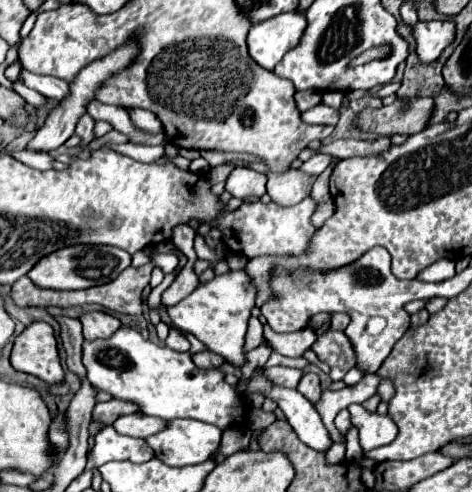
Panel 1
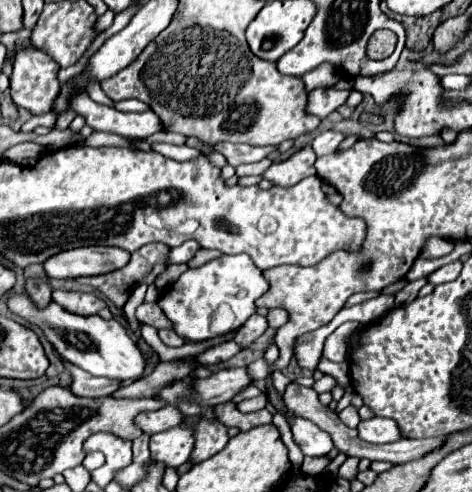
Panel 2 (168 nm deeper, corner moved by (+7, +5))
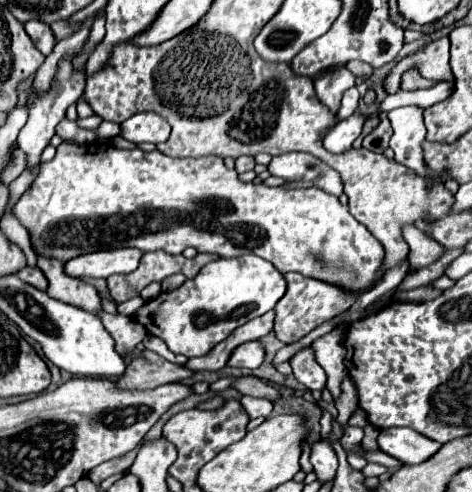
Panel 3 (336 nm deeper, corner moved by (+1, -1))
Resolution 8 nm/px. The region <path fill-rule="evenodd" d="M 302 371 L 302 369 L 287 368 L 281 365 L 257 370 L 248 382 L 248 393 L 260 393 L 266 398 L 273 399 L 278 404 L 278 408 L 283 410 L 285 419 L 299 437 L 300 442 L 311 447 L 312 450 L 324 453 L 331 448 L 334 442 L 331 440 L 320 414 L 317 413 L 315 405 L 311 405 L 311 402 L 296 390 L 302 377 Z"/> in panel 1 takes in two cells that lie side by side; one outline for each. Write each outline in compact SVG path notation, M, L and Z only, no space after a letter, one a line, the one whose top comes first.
M274 366L261 369L264 378L274 386L281 386L287 389L296 389L302 377L302 369L287 368L285 366Z
M257 370L248 382L248 393L260 393L273 399L278 408L283 410L285 419L291 425L300 442L320 453L328 451L333 445L327 428L315 405L307 400L296 389L274 386L264 378L261 370Z

